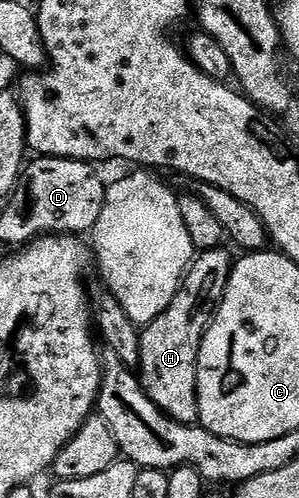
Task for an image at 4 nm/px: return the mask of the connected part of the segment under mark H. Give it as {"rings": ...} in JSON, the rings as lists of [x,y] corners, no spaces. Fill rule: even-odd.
{"rings":[[[221,246],[201,252],[193,259],[189,269],[174,294],[174,302],[154,318],[154,322],[143,325],[140,341],[142,358],[138,379],[144,393],[161,408],[166,415],[183,424],[196,424],[200,419],[198,410],[198,354],[208,333],[212,320],[226,294],[228,279],[232,273],[234,256]]]}

